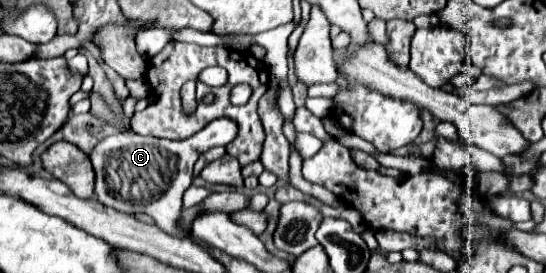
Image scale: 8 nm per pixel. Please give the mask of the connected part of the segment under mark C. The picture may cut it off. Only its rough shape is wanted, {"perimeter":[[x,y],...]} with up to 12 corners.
{"perimeter":[[214,119],[184,141],[116,133],[90,153],[96,199],[182,231],[200,149],[228,145]]}

